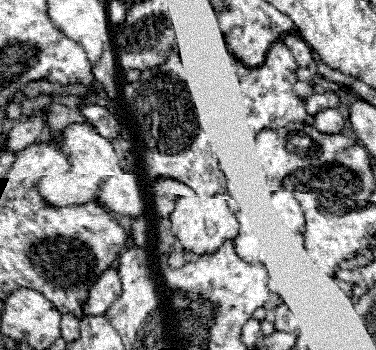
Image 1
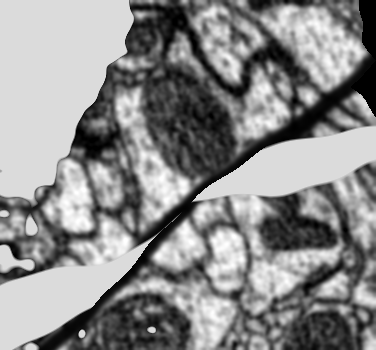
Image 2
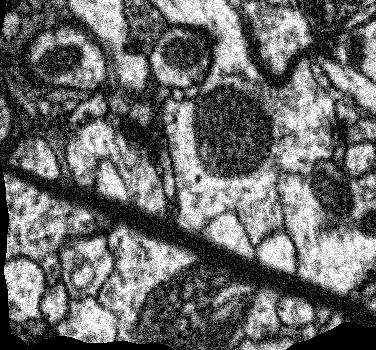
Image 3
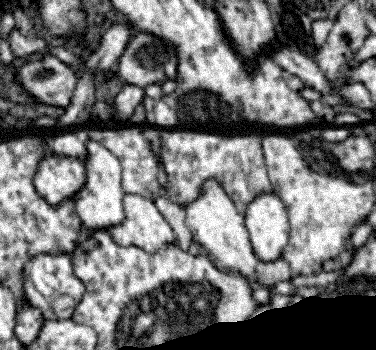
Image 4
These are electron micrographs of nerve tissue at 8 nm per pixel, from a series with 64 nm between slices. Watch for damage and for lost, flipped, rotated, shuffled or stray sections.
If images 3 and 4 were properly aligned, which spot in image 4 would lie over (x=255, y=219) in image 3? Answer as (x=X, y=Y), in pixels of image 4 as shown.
(x=238, y=176)

